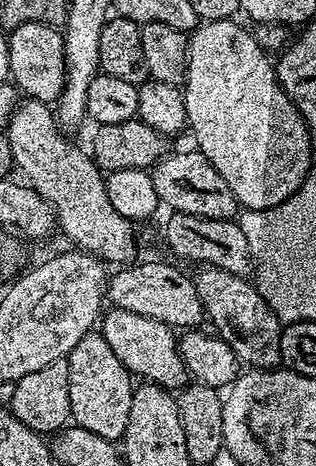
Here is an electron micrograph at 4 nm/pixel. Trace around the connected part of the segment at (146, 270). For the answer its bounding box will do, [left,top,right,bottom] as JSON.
[104,262,203,328]

